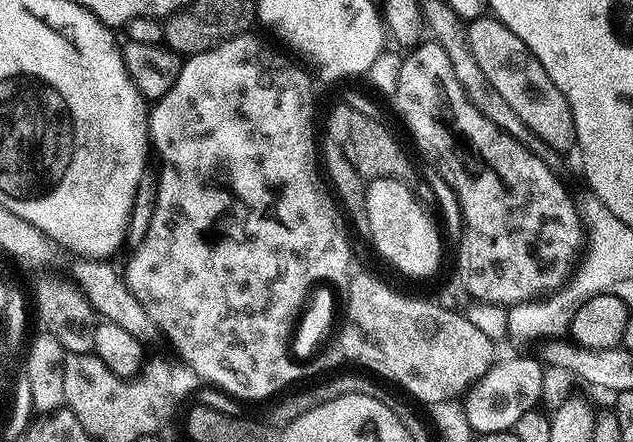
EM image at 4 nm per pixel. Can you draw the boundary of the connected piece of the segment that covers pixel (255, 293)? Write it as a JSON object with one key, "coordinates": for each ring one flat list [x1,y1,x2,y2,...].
{"coordinates":[[247,33,224,41,210,51,189,56,183,62,180,77,176,77,176,85,172,85,172,89,168,89,168,93,164,93,164,97,160,97,148,111,152,151,156,159,158,155,159,161,162,162,162,172,159,173,158,179,156,178,158,196,156,209,152,213,152,225,148,225,144,241,133,252,134,257,130,264,124,267,124,278,130,292,145,305,155,328,161,334,162,331,166,334,167,341,179,355,175,356,189,367,201,382,203,379,206,383,215,383,238,399,266,399,274,394,277,396,287,390,285,387,289,383,298,383,301,380,302,367,292,364,287,356,286,333,292,325,291,318,297,314,303,291,306,291,311,281,324,281,327,285,346,285,352,274,350,243,342,236,342,231,334,220,334,211,330,208,331,196,320,174,320,147,318,151,317,145,314,144,315,80,305,66,297,67,289,59,291,56,286,55,281,55,276,48,269,47,264,40,257,39,254,33]]}

